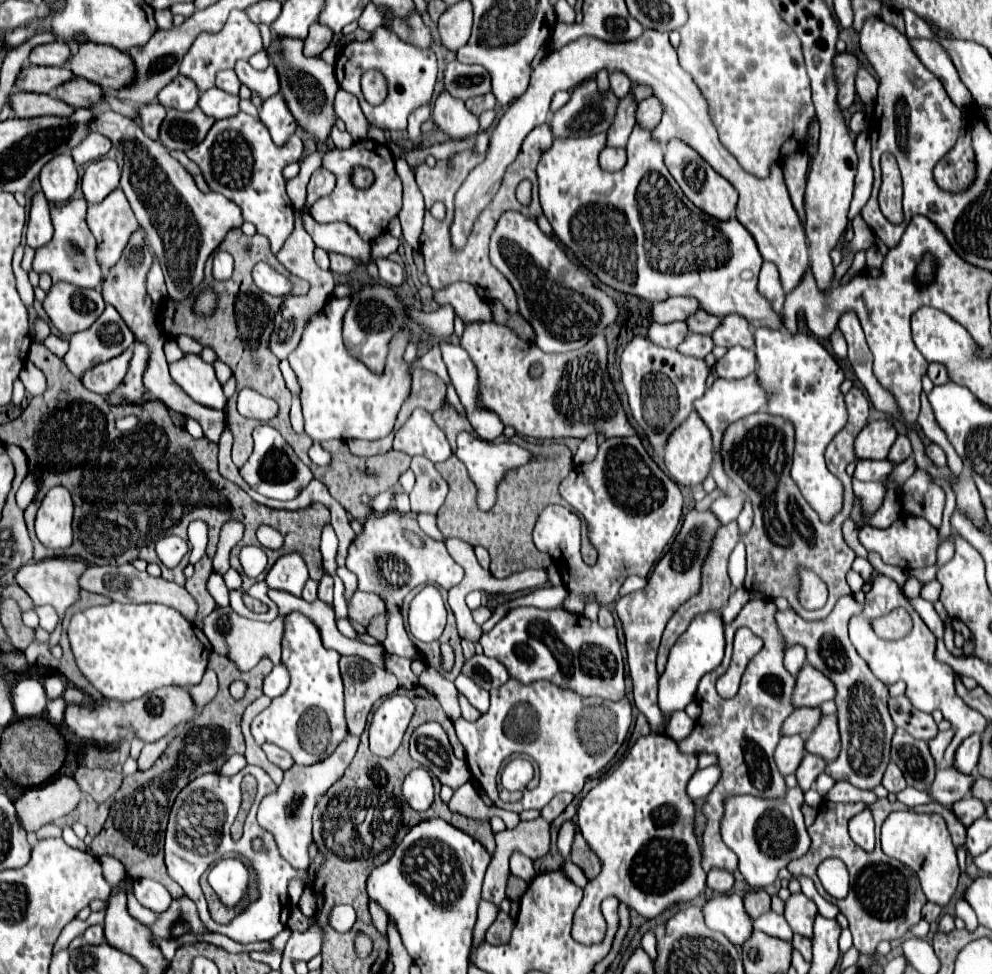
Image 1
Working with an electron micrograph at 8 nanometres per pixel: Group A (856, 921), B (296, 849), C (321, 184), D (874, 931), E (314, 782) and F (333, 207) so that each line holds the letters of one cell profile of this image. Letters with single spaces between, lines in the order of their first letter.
A D
B E
C
F

